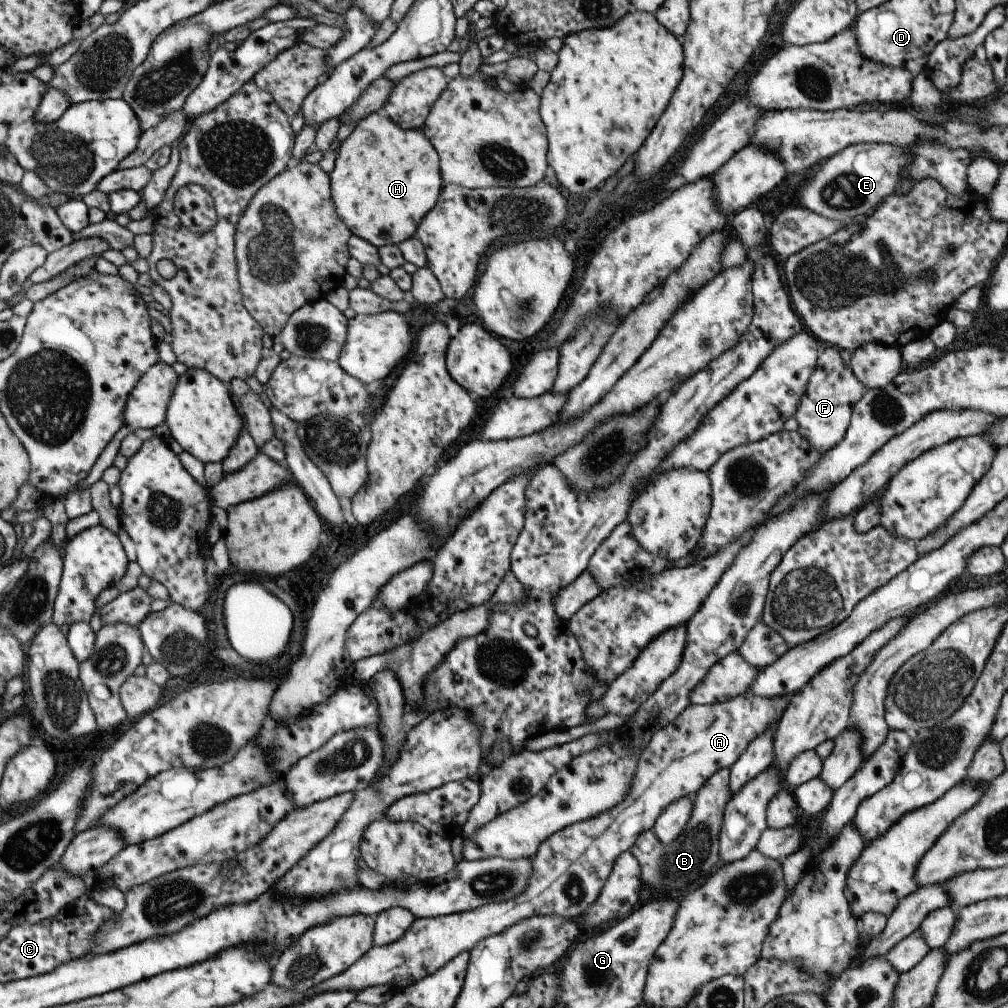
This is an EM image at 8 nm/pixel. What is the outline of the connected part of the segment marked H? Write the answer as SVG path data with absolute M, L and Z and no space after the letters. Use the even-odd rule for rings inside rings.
M380 112L368 114L366 117L359 119L352 133L347 136L345 140L340 142L339 148L336 152L336 161L334 168L328 174L330 178L330 197L333 203L337 216L343 221L343 224L350 230L352 235L365 239L369 244L372 244L376 249L383 245L398 245L407 239L414 236L415 229L419 221L435 206L437 197L441 192L443 182L440 179L440 172L438 167L438 156L435 149L431 146L428 138L423 134L420 129L402 129L394 122L391 122L387 117L383 116Z

